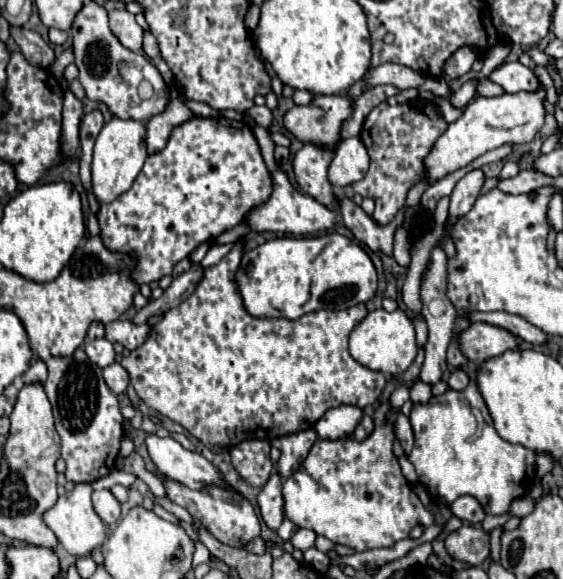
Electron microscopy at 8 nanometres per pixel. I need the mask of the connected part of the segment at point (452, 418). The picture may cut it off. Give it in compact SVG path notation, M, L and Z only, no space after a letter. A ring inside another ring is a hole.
M471 380L460 392L448 389L429 403L413 405L409 420L415 435L415 447L409 461L415 465L419 481L429 489L433 501L451 505L457 497L475 497L487 515L503 515L511 501L523 497L535 479L535 453L499 437L493 427L488 408ZM465 403L465 405L463 405ZM467 405L479 408L486 423L479 437L467 437L473 431L475 417Z

